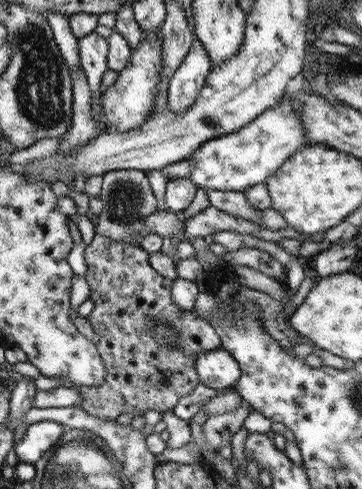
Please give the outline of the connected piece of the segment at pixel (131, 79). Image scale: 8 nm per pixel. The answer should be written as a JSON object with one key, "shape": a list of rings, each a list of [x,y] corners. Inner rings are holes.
{"shape":[[[159,29],[142,31],[142,41],[131,51],[129,63],[117,73],[116,80],[102,96],[104,132],[121,133],[138,128],[148,118],[161,69],[161,42]]]}

